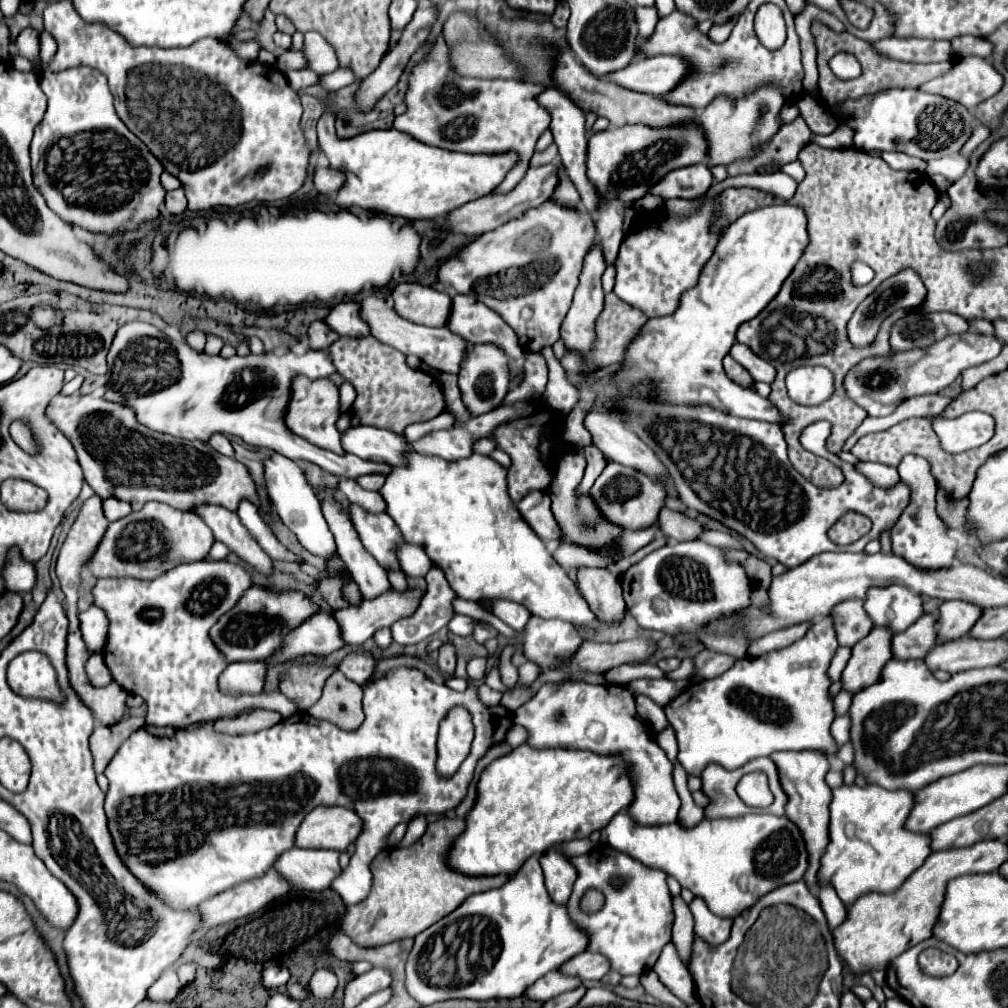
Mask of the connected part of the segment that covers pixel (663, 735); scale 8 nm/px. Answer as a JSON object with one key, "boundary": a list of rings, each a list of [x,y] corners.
{"boundary":[[[668,725],[663,731],[659,731],[655,739],[661,745],[661,749],[667,749],[667,755],[675,763],[675,759],[677,759],[677,740],[672,726]]]}

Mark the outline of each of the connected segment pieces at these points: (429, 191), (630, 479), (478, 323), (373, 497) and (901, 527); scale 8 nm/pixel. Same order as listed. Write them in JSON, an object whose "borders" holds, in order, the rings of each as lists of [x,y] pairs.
{"borders":[[[[331,113],[319,119],[317,133],[319,149],[329,159],[329,165],[345,175],[345,183],[335,195],[337,207],[349,209],[357,205],[375,213],[403,217],[405,221],[443,217],[463,203],[489,195],[517,161],[515,153],[467,155],[429,147],[397,129],[373,129],[359,137],[341,139]]],[[[611,461],[597,477],[595,485],[589,489],[589,497],[595,501],[597,509],[607,521],[619,525],[621,529],[637,531],[655,525],[657,513],[665,501],[665,489],[661,489],[661,485],[653,485],[653,481],[649,481],[649,477],[645,477],[643,473]]],[[[455,295],[455,297],[453,297],[451,313],[449,313],[449,319],[447,319],[447,329],[449,329],[451,333],[457,333],[461,339],[465,339],[465,341],[471,343],[471,345],[475,345],[475,343],[495,343],[495,345],[499,345],[501,349],[505,349],[505,353],[507,353],[511,359],[515,359],[519,365],[523,365],[523,361],[525,361],[523,349],[517,345],[517,337],[515,337],[513,329],[509,329],[509,325],[505,325],[505,321],[503,321],[503,327],[501,327],[501,317],[497,317],[497,313],[493,313],[493,309],[481,305],[481,301],[477,301],[475,297],[465,297],[465,295]]],[[[341,479],[339,489],[341,489],[341,493],[347,495],[347,499],[351,503],[359,505],[361,509],[365,509],[369,513],[385,513],[385,509],[387,509],[385,499],[381,497],[379,491],[365,491],[353,479]]],[[[907,455],[899,463],[897,471],[901,475],[901,481],[911,489],[911,499],[909,499],[909,507],[901,513],[899,521],[891,529],[893,553],[923,571],[949,569],[949,565],[953,565],[953,559],[955,559],[957,543],[947,535],[947,525],[939,519],[939,515],[935,511],[937,483],[929,471],[929,463],[923,457]]]]}

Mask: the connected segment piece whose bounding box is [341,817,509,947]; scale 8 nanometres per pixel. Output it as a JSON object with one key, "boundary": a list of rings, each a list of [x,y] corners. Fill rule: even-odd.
{"boundary":[[[439,817],[437,821],[429,823],[425,835],[417,843],[409,847],[383,849],[371,861],[371,893],[365,901],[347,907],[347,913],[341,921],[341,929],[355,945],[379,947],[405,937],[415,937],[457,909],[469,895],[497,889],[509,879],[509,875],[467,877],[451,871],[445,865],[445,853],[449,851],[453,839],[463,831],[463,825],[463,819]]]}

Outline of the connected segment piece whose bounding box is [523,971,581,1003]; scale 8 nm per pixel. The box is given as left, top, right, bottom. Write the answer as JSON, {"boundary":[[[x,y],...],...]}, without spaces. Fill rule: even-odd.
{"boundary":[[[551,971],[551,973],[547,973],[545,977],[537,979],[533,985],[529,985],[529,989],[525,989],[523,995],[525,995],[527,999],[531,999],[531,1001],[541,1001],[541,1003],[545,1003],[545,1001],[557,997],[559,993],[565,993],[565,991],[575,989],[575,987],[579,987],[579,985],[581,985],[581,979],[577,979],[577,977],[567,977],[567,975],[559,973],[559,971]]]}

